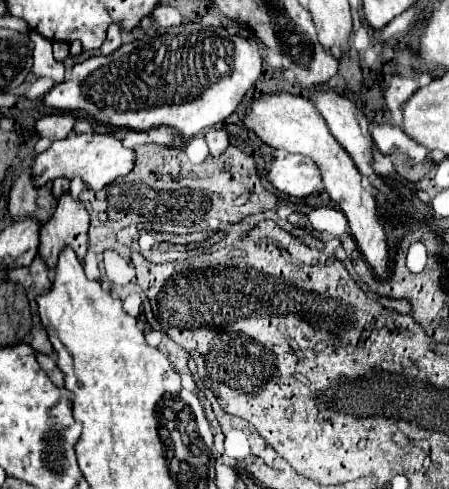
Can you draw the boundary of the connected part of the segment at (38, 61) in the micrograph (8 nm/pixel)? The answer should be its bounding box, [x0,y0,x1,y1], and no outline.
[29,30,64,82]

